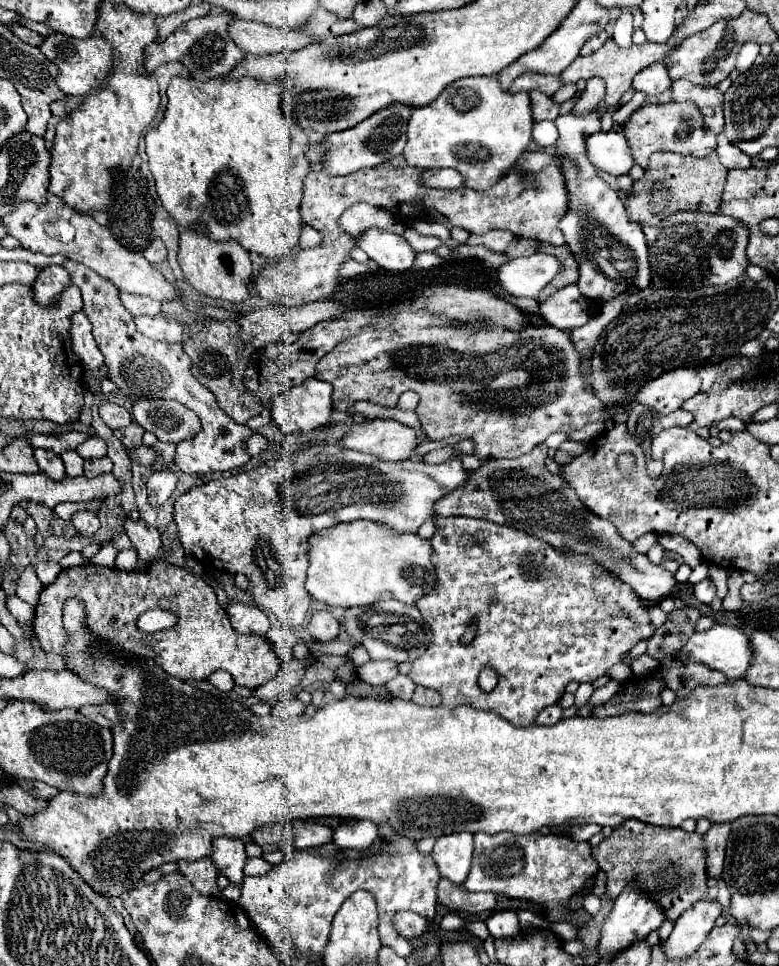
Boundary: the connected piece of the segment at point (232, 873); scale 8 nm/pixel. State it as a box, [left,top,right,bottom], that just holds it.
[211,838,247,884]

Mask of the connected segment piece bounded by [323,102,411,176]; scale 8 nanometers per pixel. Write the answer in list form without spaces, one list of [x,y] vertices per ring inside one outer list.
[[[395,102],[395,106],[387,106],[379,110],[379,114],[373,114],[371,118],[365,118],[353,128],[333,132],[323,142],[327,142],[329,152],[323,162],[323,168],[327,174],[351,174],[359,168],[373,168],[393,156],[399,156],[403,152],[403,146],[407,142],[407,122],[411,118],[411,108],[401,106]]]

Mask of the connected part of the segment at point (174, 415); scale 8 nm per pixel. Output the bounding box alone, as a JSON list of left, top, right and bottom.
[133,400,201,442]

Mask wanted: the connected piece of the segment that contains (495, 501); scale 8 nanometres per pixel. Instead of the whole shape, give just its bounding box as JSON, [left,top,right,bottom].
[437,446,677,602]

